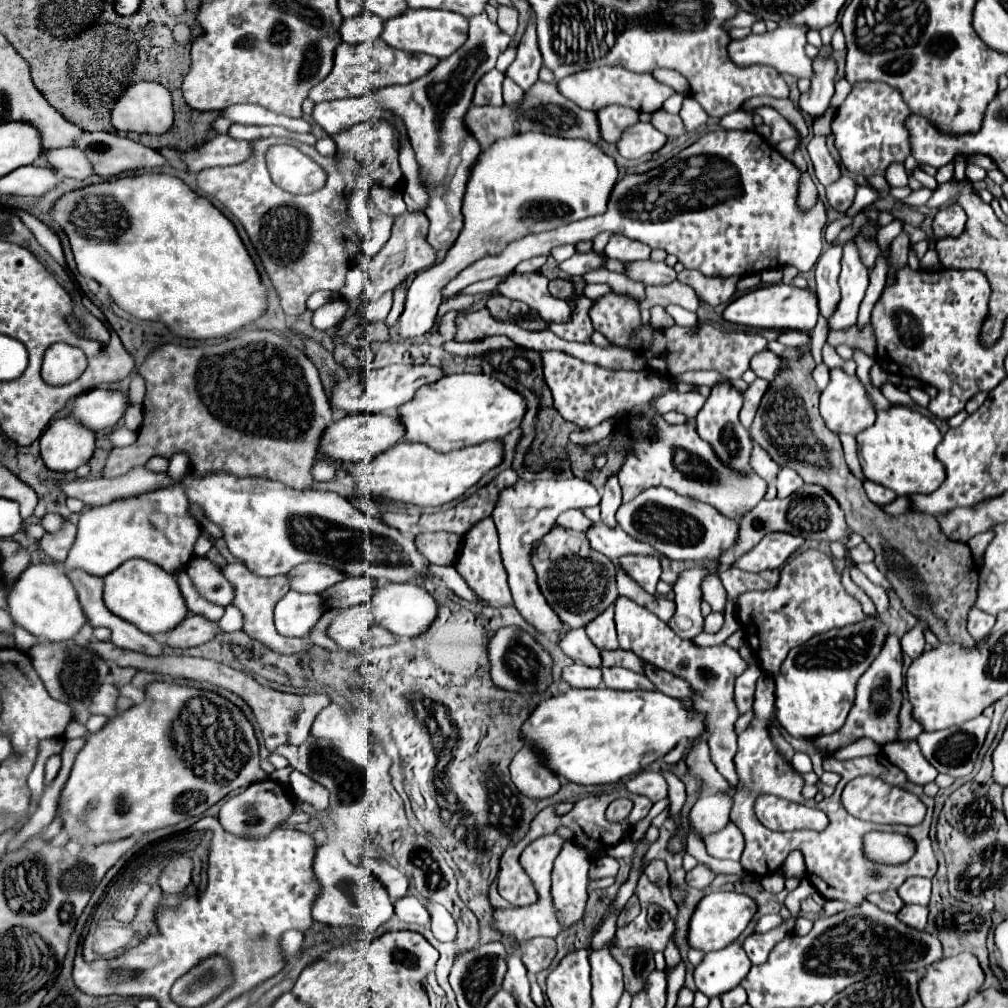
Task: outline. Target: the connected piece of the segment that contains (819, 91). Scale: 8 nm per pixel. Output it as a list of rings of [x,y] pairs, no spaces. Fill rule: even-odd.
[[[825,58],[825,60],[815,60],[813,68],[815,68],[815,76],[811,78],[813,84],[809,92],[801,94],[799,110],[809,116],[819,116],[829,108],[837,66],[831,58]]]

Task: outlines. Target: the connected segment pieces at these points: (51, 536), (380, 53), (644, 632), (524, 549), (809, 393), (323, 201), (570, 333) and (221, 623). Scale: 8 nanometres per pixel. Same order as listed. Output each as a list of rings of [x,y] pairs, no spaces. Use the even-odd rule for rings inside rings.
[[[65,520],[64,527],[55,533],[46,532],[39,540],[41,550],[53,560],[53,562],[65,562],[77,533],[77,526]]]
[[[377,38],[373,42],[365,42],[365,44],[341,42],[335,48],[333,70],[329,72],[329,76],[325,80],[321,80],[321,84],[317,84],[309,90],[309,98],[317,104],[317,102],[333,100],[333,98],[363,96],[371,90],[379,90],[379,88],[393,86],[393,84],[409,84],[409,82],[425,76],[425,72],[435,68],[437,62],[439,62],[439,58],[429,56],[429,54],[407,54],[403,50],[391,48],[381,38]]]
[[[617,598],[615,601],[615,625],[619,648],[631,650],[641,660],[647,660],[661,670],[667,670],[675,676],[687,678],[691,686],[699,692],[697,698],[693,698],[695,708],[701,708],[709,716],[709,748],[711,748],[711,762],[717,766],[717,770],[723,774],[723,778],[729,782],[729,788],[735,792],[739,786],[739,776],[735,772],[733,758],[737,754],[737,734],[733,730],[735,720],[739,718],[737,706],[733,702],[733,682],[741,672],[747,668],[745,660],[739,656],[737,650],[729,648],[727,644],[711,646],[711,648],[699,648],[691,640],[679,638],[665,622],[661,622],[653,612],[645,610],[643,606],[635,604],[629,598]]]
[[[555,478],[555,480],[535,480],[535,482],[519,480],[513,488],[501,492],[501,500],[493,510],[493,520],[499,532],[501,558],[509,576],[509,588],[513,594],[515,608],[531,626],[535,626],[541,632],[555,632],[559,636],[561,632],[567,632],[569,626],[557,620],[557,614],[549,608],[545,596],[541,594],[537,584],[537,574],[531,564],[531,552],[535,544],[555,526],[555,520],[561,512],[571,508],[581,510],[597,504],[599,504],[599,492],[595,490],[593,484],[581,478],[567,478],[567,480]]]
[[[799,346],[799,350],[801,356],[797,360],[781,358],[783,368],[775,380],[769,382],[751,424],[749,432],[753,442],[779,466],[795,470],[807,484],[823,486],[837,500],[845,512],[847,526],[873,548],[875,566],[889,578],[905,608],[913,616],[923,618],[941,642],[973,646],[975,640],[967,632],[967,612],[977,600],[979,570],[969,546],[965,542],[945,540],[945,536],[937,532],[935,516],[885,516],[885,512],[879,512],[879,506],[865,496],[863,482],[855,478],[845,464],[839,436],[825,426],[825,420],[821,420],[817,412],[821,392],[811,378],[815,368],[811,346]]]
[[[263,138],[253,142],[253,156],[235,166],[205,168],[197,174],[197,186],[217,198],[231,214],[243,224],[255,246],[269,280],[273,282],[281,308],[289,316],[299,316],[307,310],[307,298],[317,290],[337,292],[345,284],[345,260],[347,260],[347,204],[343,192],[343,180],[333,166],[333,158],[321,156],[313,146],[301,144],[289,138]],[[291,142],[309,158],[313,158],[325,172],[327,184],[307,196],[293,196],[275,186],[265,166],[265,152],[273,144]]]
[[[579,296],[575,298],[575,312],[571,316],[569,322],[563,322],[563,324],[553,324],[553,332],[557,336],[565,340],[571,340],[576,342],[590,342],[591,334],[594,332],[593,325],[589,324],[589,316],[587,316],[587,310],[591,308],[593,300],[589,300],[587,296]]]
[[[227,606],[225,608],[225,614],[215,624],[217,624],[217,628],[221,632],[241,630],[241,612],[237,612],[237,608],[233,608],[233,606]]]

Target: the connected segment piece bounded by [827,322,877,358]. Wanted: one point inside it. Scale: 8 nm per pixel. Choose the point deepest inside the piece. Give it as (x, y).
(862, 337)

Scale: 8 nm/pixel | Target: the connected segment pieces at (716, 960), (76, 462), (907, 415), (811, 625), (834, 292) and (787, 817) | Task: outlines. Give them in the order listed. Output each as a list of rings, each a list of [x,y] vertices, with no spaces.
[[[733,942],[727,948],[707,952],[703,962],[695,968],[695,984],[705,996],[719,996],[739,986],[751,968],[751,960],[743,946]]]
[[[65,416],[53,420],[41,436],[41,458],[49,470],[71,472],[87,464],[95,452],[97,432]]]
[[[905,406],[879,410],[877,422],[859,432],[855,440],[863,476],[893,490],[897,496],[909,496],[919,492],[927,494],[937,490],[945,480],[945,470],[935,458],[935,448],[941,442],[941,432],[931,418],[923,416],[917,410]]]
[[[805,550],[801,552],[797,558],[789,560],[783,568],[781,568],[781,580],[779,586],[773,590],[765,590],[765,592],[743,592],[737,598],[737,620],[743,628],[745,640],[747,644],[753,648],[753,652],[759,658],[759,666],[765,674],[775,676],[783,664],[783,660],[787,658],[789,650],[805,644],[809,638],[823,634],[831,628],[841,628],[845,624],[855,624],[857,620],[865,618],[859,600],[855,600],[853,596],[847,594],[847,590],[841,584],[841,574],[835,570],[831,556],[821,552],[821,550]]]
[[[835,244],[819,258],[815,266],[815,280],[817,280],[815,294],[819,298],[819,310],[825,320],[829,320],[829,316],[835,312],[841,300],[841,292],[837,286],[839,270],[841,270],[841,246]]]
[[[759,794],[755,798],[755,816],[763,826],[777,832],[793,832],[801,828],[809,830],[825,830],[829,820],[821,810],[795,804],[777,796]]]

